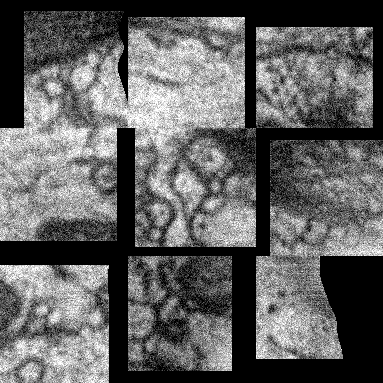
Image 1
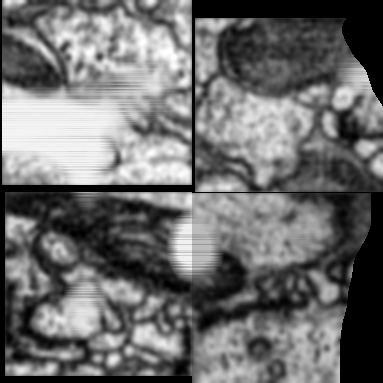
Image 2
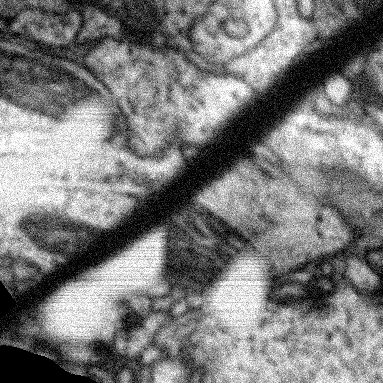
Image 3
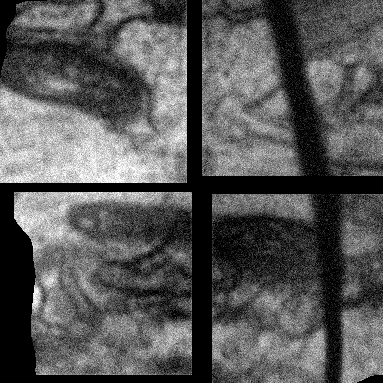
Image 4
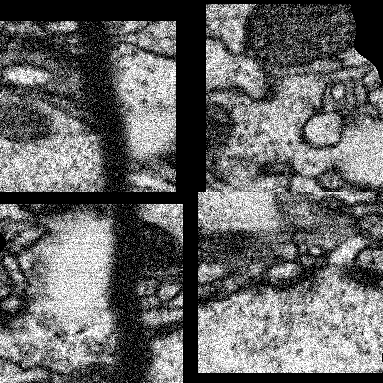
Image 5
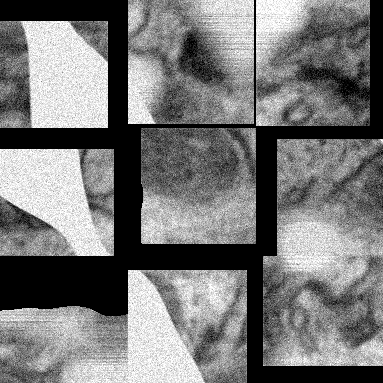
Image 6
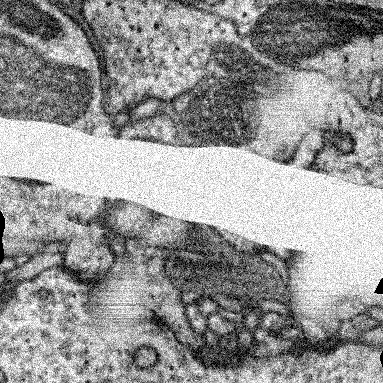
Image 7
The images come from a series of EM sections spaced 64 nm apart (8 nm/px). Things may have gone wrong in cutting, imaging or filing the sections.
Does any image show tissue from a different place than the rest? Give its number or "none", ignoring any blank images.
none

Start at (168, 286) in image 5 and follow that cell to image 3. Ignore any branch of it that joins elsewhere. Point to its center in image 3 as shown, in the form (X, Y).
(197, 301)

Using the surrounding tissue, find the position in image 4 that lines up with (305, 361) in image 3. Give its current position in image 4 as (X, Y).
(370, 362)

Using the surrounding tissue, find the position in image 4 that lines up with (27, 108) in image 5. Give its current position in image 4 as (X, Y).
(56, 117)

